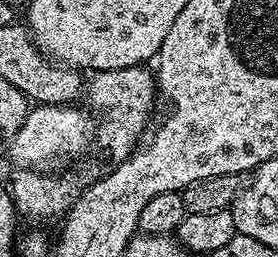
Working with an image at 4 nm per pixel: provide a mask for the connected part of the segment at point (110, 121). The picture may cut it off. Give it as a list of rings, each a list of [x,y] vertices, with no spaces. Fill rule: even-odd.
[[[140,65],[112,71],[96,71],[90,76],[91,79],[86,80],[86,106],[92,112],[99,111],[97,143],[112,155],[112,160],[122,161],[130,157],[144,138],[143,130],[151,119],[151,110],[155,107],[155,95],[157,96],[156,76],[152,72],[150,75],[147,69]]]

